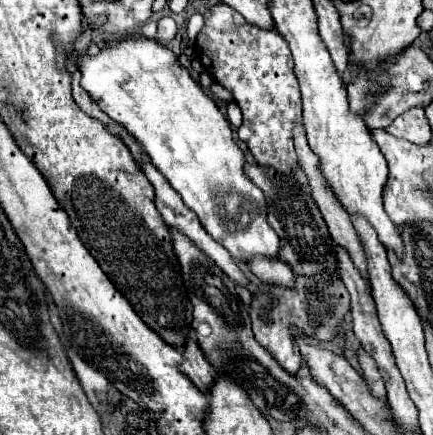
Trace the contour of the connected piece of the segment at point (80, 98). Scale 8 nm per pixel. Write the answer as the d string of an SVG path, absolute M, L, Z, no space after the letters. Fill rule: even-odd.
M75 72L75 74L73 74L73 100L77 102L77 106L79 106L85 114L89 114L91 118L95 118L95 120L99 120L99 122L103 122L103 124L109 124L111 118L97 106L97 102L93 102L93 98L89 98L89 94L85 94L85 90L81 88L79 80L81 80L81 74Z

